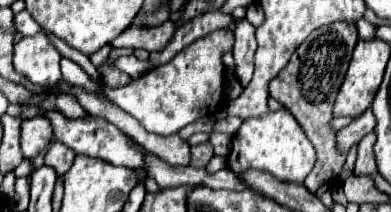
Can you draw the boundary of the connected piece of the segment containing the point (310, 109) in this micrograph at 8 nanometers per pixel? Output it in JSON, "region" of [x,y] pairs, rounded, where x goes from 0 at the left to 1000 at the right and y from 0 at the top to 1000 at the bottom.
{"region":[[[864,99],[864,108],[829,118],[808,146],[798,146],[777,184],[777,203],[742,269],[737,307],[691,382],[691,458],[716,476],[757,552],[757,571],[777,608],[783,646],[808,693],[808,722],[813,722],[808,778],[772,863],[803,920],[824,873],[844,873],[844,882],[870,873],[870,807],[880,788],[885,722],[875,722],[859,693],[859,665],[854,665],[859,627],[844,599],[844,571],[854,552],[849,495],[859,476],[859,448],[864,448],[880,354],[890,335],[890,297],[895,297],[905,222],[910,222],[910,193],[916,193],[910,108]]]}

